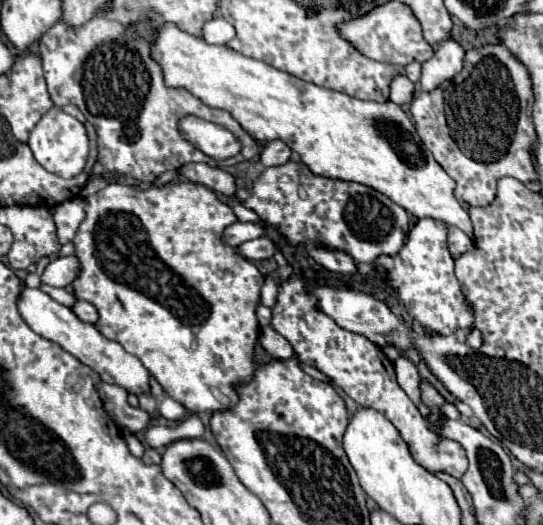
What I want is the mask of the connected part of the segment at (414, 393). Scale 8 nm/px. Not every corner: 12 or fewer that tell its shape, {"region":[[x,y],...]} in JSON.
{"region":[[400,355],[394,363],[398,383],[420,409],[428,409],[420,399],[420,375],[416,365]]}

